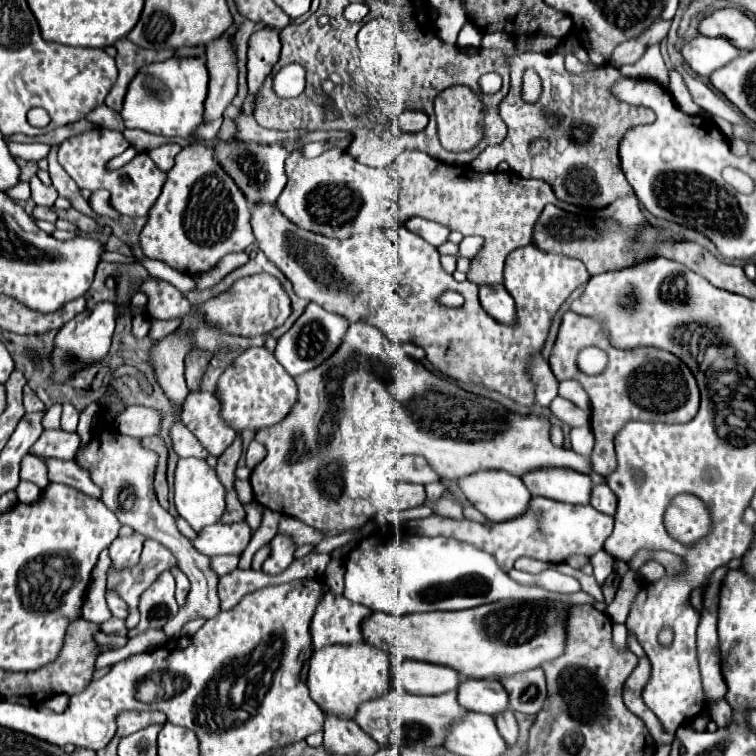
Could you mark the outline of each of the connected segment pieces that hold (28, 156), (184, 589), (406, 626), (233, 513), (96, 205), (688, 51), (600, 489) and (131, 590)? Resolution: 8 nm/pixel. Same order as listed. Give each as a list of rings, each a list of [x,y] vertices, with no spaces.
[[[8,142],[8,150],[14,158],[24,158],[24,160],[32,160],[38,162],[42,158],[48,158],[50,148],[44,144],[18,144],[18,142]]]
[[[176,568],[172,574],[174,574],[174,578],[176,578],[176,600],[178,600],[180,608],[182,608],[182,606],[186,604],[188,592],[190,592],[190,582],[188,582],[186,574],[184,574],[180,568]]]
[[[494,602],[458,612],[416,612],[406,616],[392,616],[372,612],[362,622],[364,640],[376,648],[384,648],[392,656],[422,660],[430,664],[444,664],[454,668],[460,678],[500,678],[504,674],[518,674],[538,668],[542,662],[558,658],[564,652],[564,622],[568,604],[562,602]]]
[[[230,492],[226,496],[226,510],[224,510],[220,522],[222,524],[234,524],[234,522],[242,522],[244,516],[246,516],[246,512],[244,512],[244,506],[238,502],[236,492]]]
[[[96,190],[92,195],[93,203],[89,203],[94,212],[118,220],[122,216],[110,204],[110,193],[107,190]]]
[[[698,34],[696,38],[682,44],[680,54],[696,74],[708,76],[712,70],[726,66],[732,58],[736,58],[740,50],[730,46],[724,38],[708,38]]]
[[[598,484],[598,486],[592,486],[592,492],[590,492],[590,504],[604,512],[604,514],[610,514],[614,516],[616,512],[616,496],[614,492],[606,486],[606,484]]]
[[[146,540],[140,562],[132,568],[116,570],[114,566],[108,568],[108,584],[106,590],[116,592],[128,606],[128,616],[126,616],[126,628],[132,630],[136,628],[140,620],[138,612],[138,600],[142,592],[166,570],[176,568],[176,558],[174,554],[162,546],[160,542]]]

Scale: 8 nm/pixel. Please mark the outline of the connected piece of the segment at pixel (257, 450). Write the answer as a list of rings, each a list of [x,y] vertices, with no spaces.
[[[252,440],[250,446],[248,446],[248,450],[246,450],[246,466],[248,466],[248,468],[258,466],[258,464],[264,460],[264,456],[266,456],[266,448],[264,448],[264,444]]]

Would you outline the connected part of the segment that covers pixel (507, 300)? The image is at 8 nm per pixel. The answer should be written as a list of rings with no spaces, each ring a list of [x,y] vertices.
[[[502,284],[498,286],[480,286],[480,302],[482,308],[502,324],[516,322],[516,308],[512,296],[506,292]]]

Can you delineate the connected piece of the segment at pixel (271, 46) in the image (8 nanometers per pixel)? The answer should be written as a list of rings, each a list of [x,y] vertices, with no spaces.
[[[262,28],[250,36],[248,46],[248,88],[250,96],[242,110],[246,114],[254,112],[256,106],[256,90],[262,86],[264,78],[272,72],[272,66],[278,62],[280,56],[280,30],[276,28]]]

